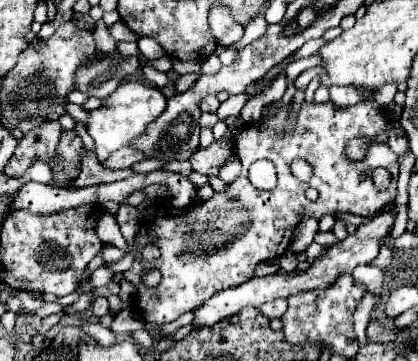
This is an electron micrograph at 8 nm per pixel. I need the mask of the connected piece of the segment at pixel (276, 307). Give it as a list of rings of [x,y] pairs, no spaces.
[[[275,299],[273,303],[265,303],[265,307],[259,307],[265,317],[269,319],[279,319],[287,311],[287,299]]]

